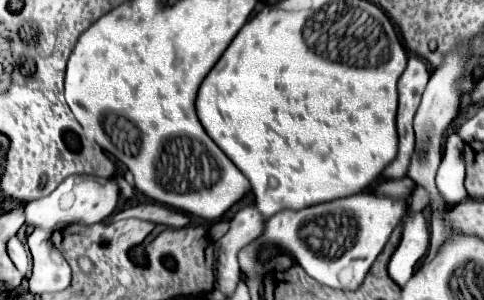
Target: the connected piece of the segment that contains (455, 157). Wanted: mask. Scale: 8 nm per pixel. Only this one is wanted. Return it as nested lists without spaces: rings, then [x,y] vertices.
[[[451,133],[445,141],[445,153],[439,167],[439,191],[445,195],[445,201],[449,203],[449,207],[467,199],[467,191],[463,185],[465,181],[463,147],[465,147],[465,141],[461,141],[457,133]]]

